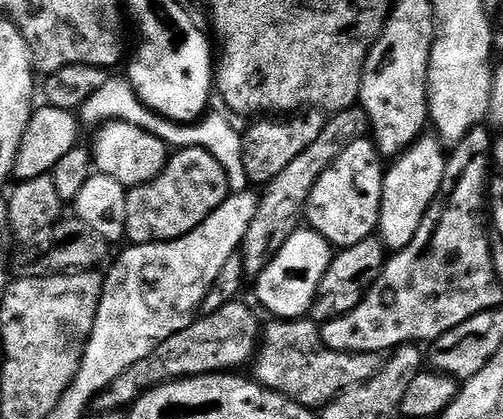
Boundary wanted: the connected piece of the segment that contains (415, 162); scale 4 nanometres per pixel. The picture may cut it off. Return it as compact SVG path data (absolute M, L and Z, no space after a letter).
M432 134L421 136L411 148L391 161L390 167L384 173L378 229L380 241L389 253L398 253L410 246L410 242L414 242L414 234L418 234L430 206L438 198L447 173L448 156L445 145Z

